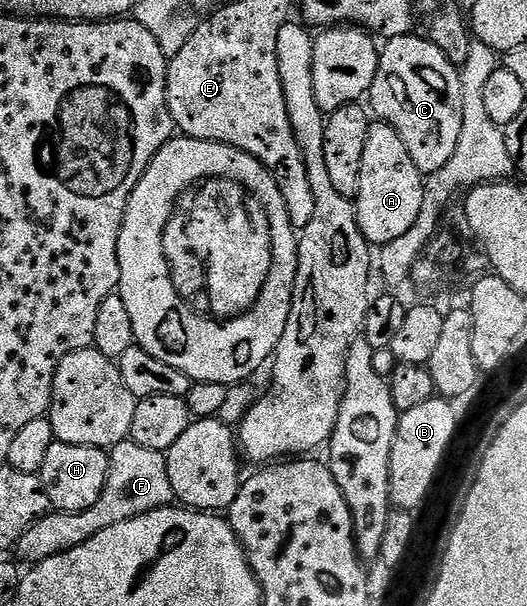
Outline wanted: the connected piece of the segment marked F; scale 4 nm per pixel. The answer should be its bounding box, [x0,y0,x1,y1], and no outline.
[17,438,175,565]

